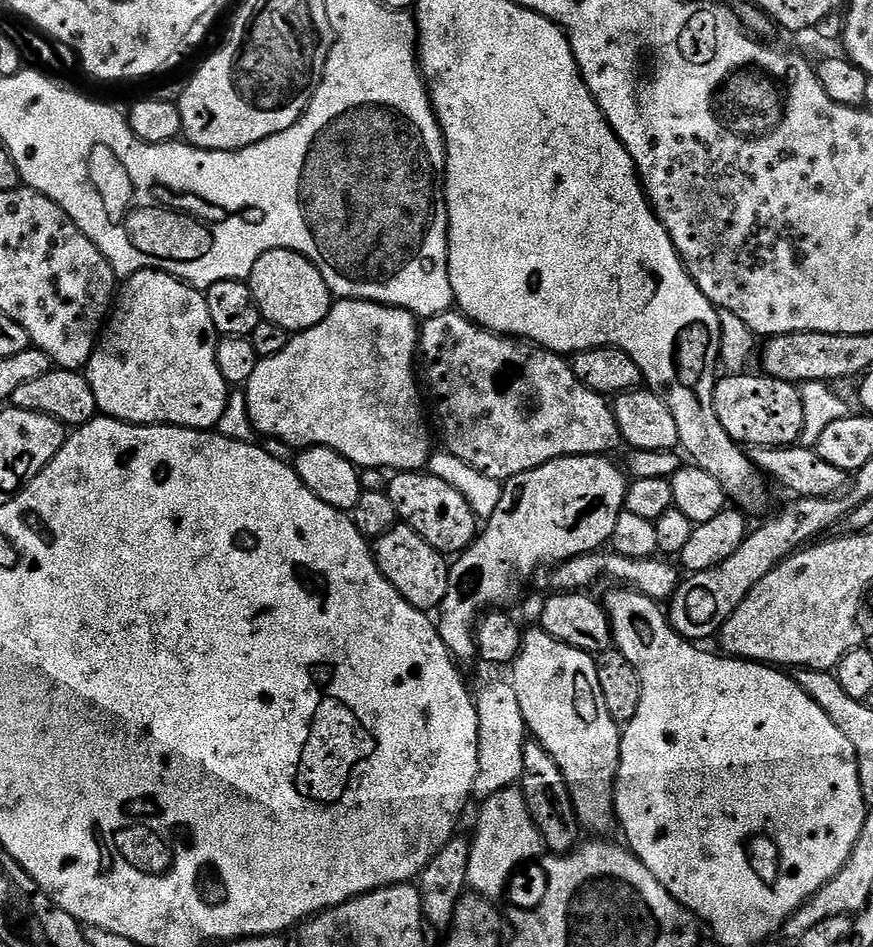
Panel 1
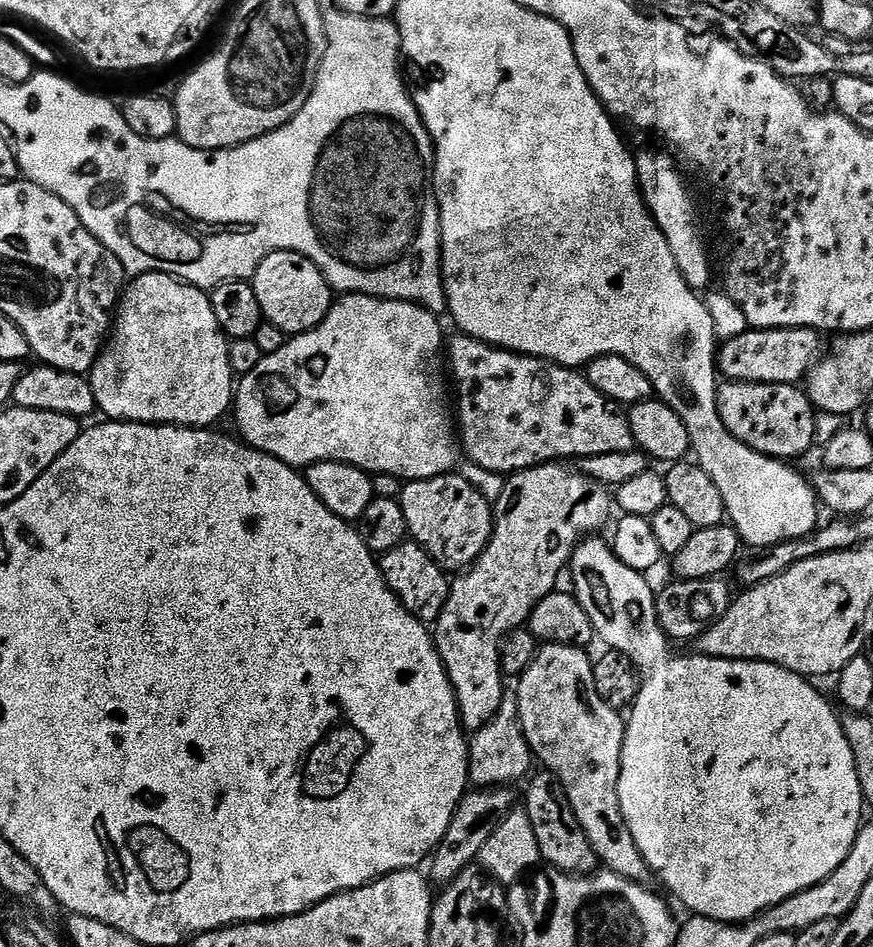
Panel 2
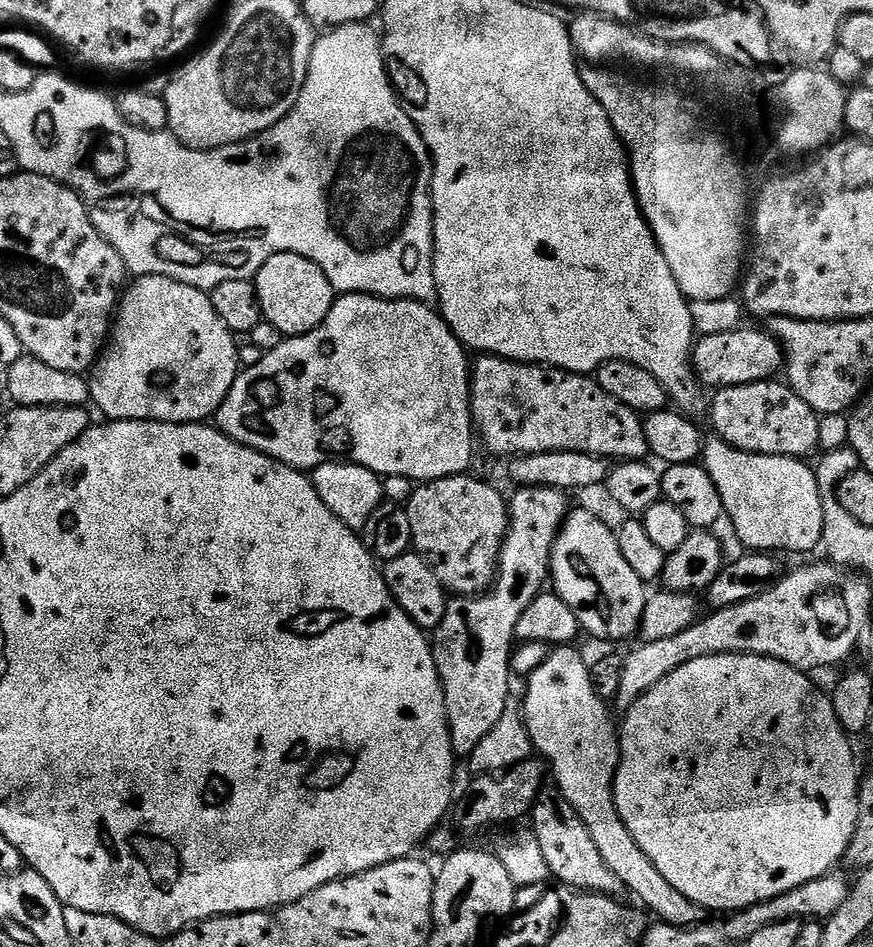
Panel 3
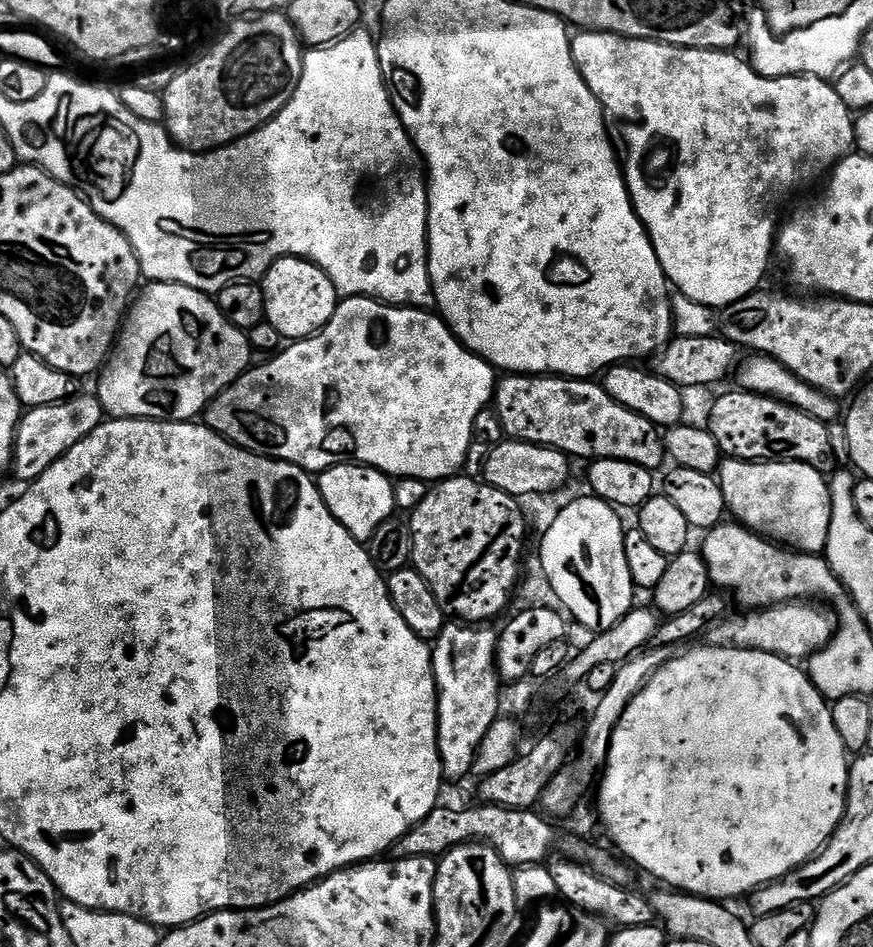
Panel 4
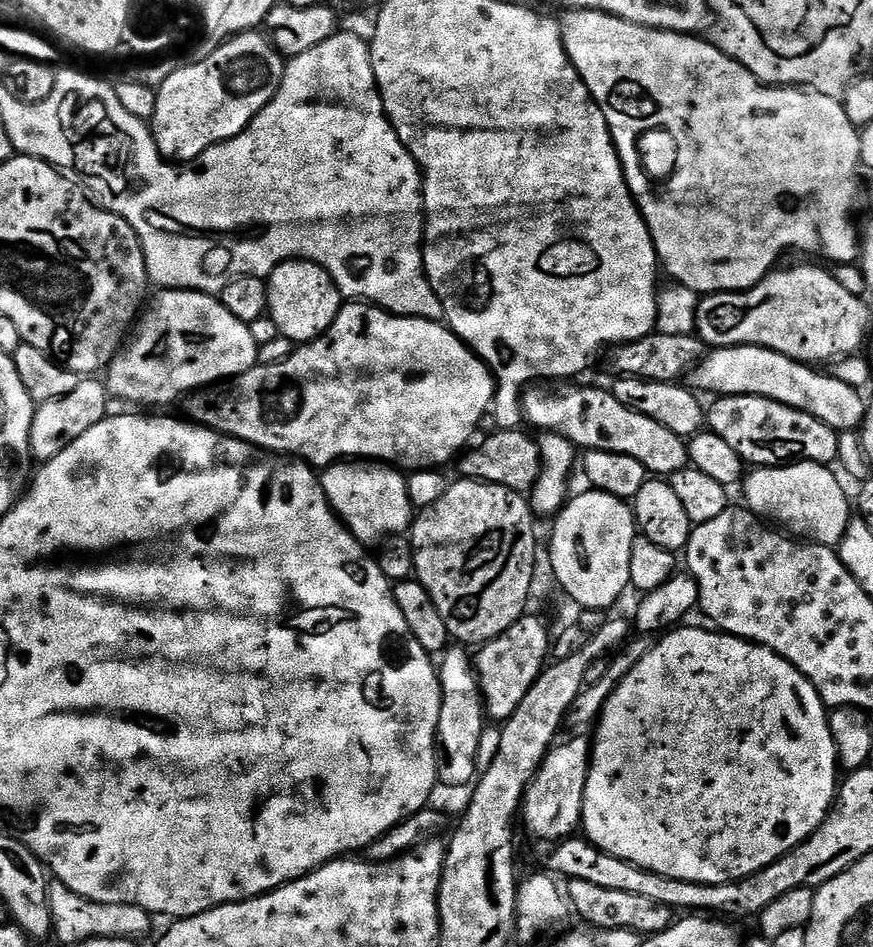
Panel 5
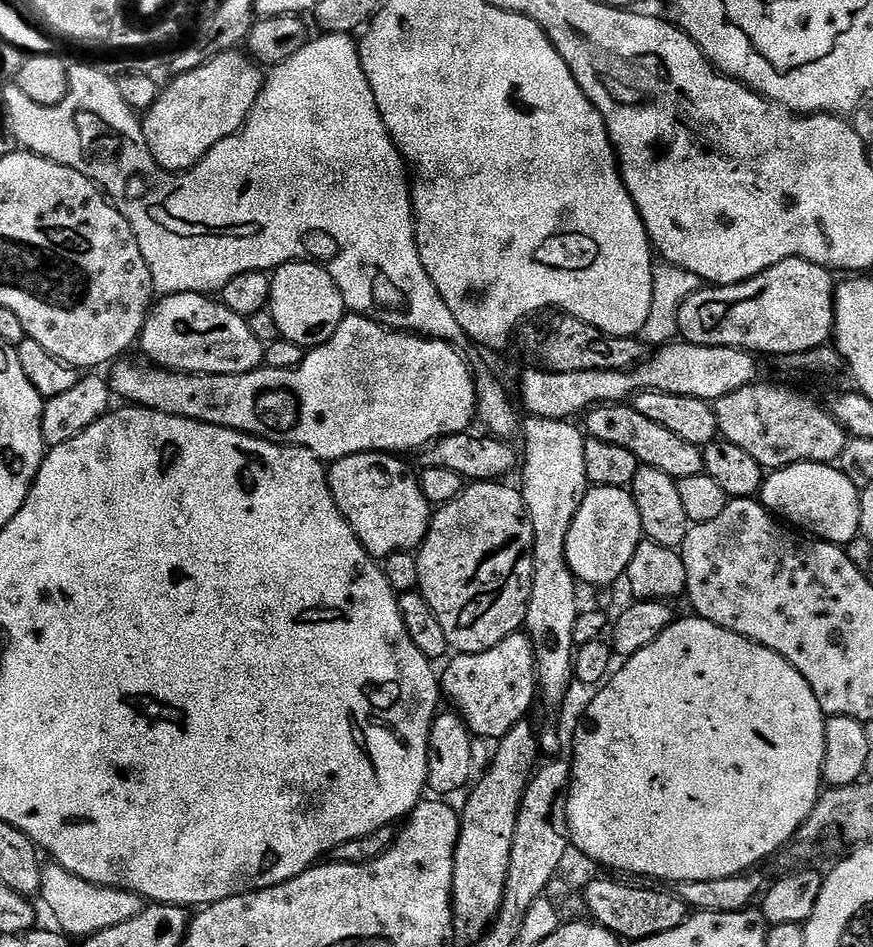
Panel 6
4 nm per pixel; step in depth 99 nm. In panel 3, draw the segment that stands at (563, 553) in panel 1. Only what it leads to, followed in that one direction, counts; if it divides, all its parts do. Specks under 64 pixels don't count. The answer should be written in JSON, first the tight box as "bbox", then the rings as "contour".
{"bbox":[430,486,570,758],"contour":[[[520,486],[515,491],[508,500],[508,532],[500,551],[495,584],[479,596],[449,599],[446,618],[442,618],[430,640],[436,673],[440,676],[440,685],[444,687],[452,750],[460,758],[471,756],[473,750],[482,743],[482,738],[486,738],[486,734],[490,734],[490,729],[498,723],[498,718],[502,718],[502,710],[506,710],[506,702],[510,698],[508,687],[514,683],[512,649],[516,640],[518,618],[522,618],[522,610],[526,610],[526,606],[530,606],[530,602],[534,602],[534,598],[545,591],[544,583],[549,583],[552,547],[556,544],[556,537],[564,527],[570,511],[569,497],[557,488]]]}

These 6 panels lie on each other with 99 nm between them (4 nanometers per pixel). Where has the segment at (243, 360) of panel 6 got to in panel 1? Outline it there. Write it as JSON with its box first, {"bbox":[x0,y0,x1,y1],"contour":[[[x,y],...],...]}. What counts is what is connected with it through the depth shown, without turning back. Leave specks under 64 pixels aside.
{"bbox":[86,268,230,429],"contour":[[[143,268],[141,272],[136,272],[123,281],[122,291],[115,297],[110,319],[103,329],[97,348],[92,351],[92,357],[86,369],[90,390],[94,390],[94,402],[97,409],[105,416],[113,416],[116,420],[124,420],[128,424],[173,424],[175,428],[215,429],[226,410],[230,395],[230,385],[226,382],[226,378],[222,378],[222,370],[218,370],[217,343],[218,333],[214,322],[210,319],[210,306],[206,306],[204,292],[199,288],[193,288],[190,284],[185,284],[177,276],[155,272],[152,268]]]}

